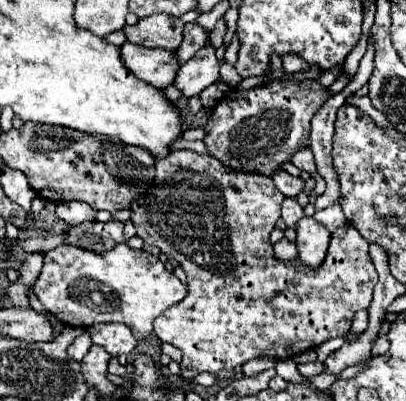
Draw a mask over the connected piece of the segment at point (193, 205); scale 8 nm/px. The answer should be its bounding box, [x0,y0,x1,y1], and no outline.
[131,149,377,379]

